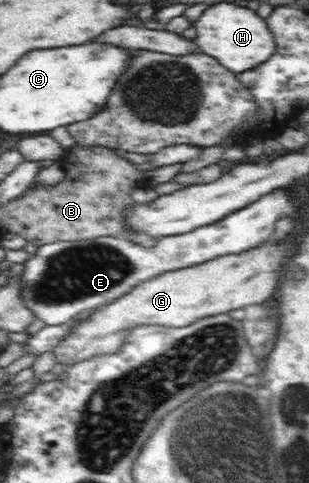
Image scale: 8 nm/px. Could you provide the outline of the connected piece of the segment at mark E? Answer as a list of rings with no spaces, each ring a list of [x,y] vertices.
[[[275,190],[226,215],[219,222],[187,233],[155,238],[152,246],[130,241],[124,235],[44,243],[43,246],[36,247],[33,255],[21,263],[23,269],[16,278],[19,282],[20,299],[45,326],[70,324],[81,313],[107,305],[125,295],[138,283],[157,275],[193,267],[225,255],[241,255],[249,249],[259,247],[272,237],[277,215],[285,211],[285,193],[277,193]]]

